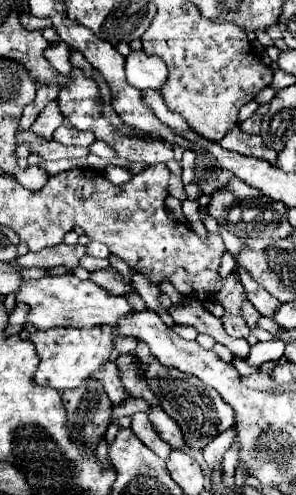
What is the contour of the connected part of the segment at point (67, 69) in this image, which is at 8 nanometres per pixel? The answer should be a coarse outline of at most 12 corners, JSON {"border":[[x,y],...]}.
{"border":[[52,43],[44,57],[61,75],[71,74],[70,47]]}

